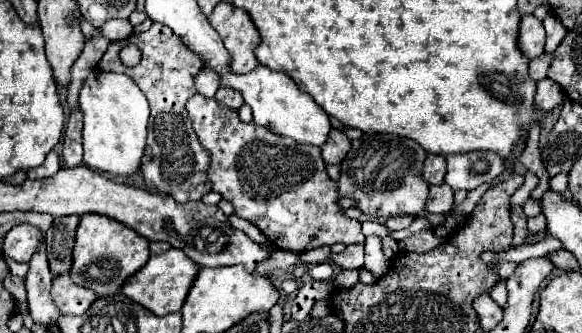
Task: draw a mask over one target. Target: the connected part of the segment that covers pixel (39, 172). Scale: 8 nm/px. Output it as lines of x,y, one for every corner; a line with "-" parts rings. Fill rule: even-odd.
51,151
39,167
29,169
29,179
45,179
45,177
51,177
53,173
57,173
59,169
61,169
61,161
59,161
57,153

